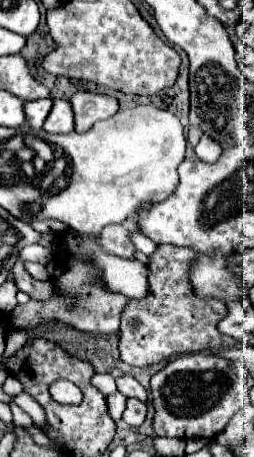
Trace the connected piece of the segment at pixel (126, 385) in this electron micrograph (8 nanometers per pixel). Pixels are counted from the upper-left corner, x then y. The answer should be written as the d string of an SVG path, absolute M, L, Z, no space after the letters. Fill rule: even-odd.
M126 374L121 376L121 378L117 378L115 380L117 382L117 390L121 392L121 394L125 394L125 396L133 396L133 398L139 398L139 400L147 400L147 392L145 392L145 388L133 378L133 376L129 376Z

